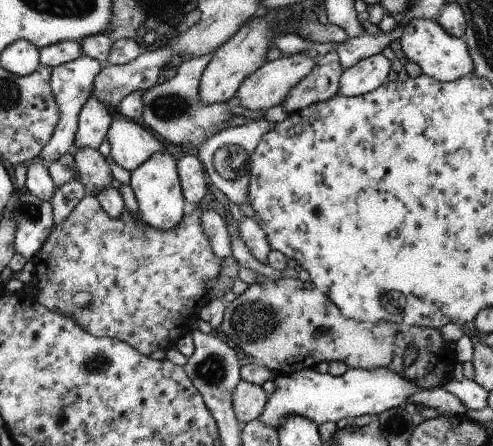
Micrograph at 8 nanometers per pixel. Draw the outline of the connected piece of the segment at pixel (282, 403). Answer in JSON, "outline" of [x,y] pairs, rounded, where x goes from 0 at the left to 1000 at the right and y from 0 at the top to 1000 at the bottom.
{"outline":[[[787,823],[706,827],[684,845],[669,834],[647,836],[637,827],[604,832],[592,841],[562,843],[560,879],[546,886],[535,924],[525,933],[533,948],[566,964],[582,933],[617,930],[647,955],[657,946],[686,946],[692,937],[716,942],[730,933],[769,933],[781,919],[824,910],[836,886],[862,877],[836,850]]]}

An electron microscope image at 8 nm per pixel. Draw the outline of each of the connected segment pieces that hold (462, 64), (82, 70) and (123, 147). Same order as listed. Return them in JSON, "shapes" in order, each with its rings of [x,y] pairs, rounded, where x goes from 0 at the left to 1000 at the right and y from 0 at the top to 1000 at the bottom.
{"shapes":[[[[836,38],[813,67],[811,99],[828,137],[844,139],[860,168],[890,182],[937,175],[959,161],[959,141],[941,85],[931,87],[901,72],[886,43]]],[[[162,123],[150,135],[120,143],[103,157],[103,200],[110,204],[112,229],[120,235],[120,278],[114,280],[110,305],[103,318],[87,332],[79,350],[93,377],[101,365],[118,361],[126,345],[146,343],[150,336],[152,305],[158,287],[160,251],[166,247],[170,231],[189,211],[191,177],[203,166],[209,143],[174,123]]],[[[258,265],[225,267],[219,318],[225,327],[221,350],[235,368],[264,386],[292,368],[314,341],[333,334],[361,336],[357,327],[333,330],[300,289]]]]}

